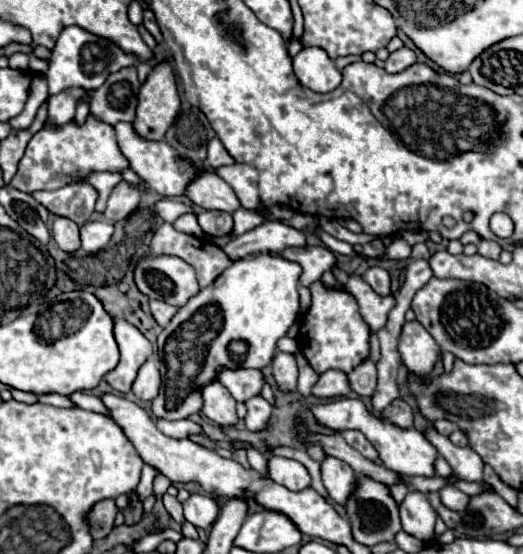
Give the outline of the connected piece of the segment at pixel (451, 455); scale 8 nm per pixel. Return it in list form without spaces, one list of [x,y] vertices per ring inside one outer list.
[[[427,424],[423,434],[437,448],[439,456],[443,456],[449,462],[455,476],[459,476],[461,480],[467,480],[467,482],[483,480],[483,460],[477,452],[473,452],[469,446],[465,446],[465,448],[455,446],[447,436],[439,434],[433,424]]]

